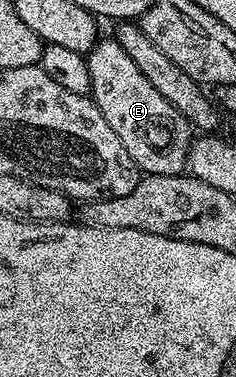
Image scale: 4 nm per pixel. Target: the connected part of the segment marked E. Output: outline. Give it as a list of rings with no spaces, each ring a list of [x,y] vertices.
[[[114,38],[97,40],[86,59],[92,83],[90,99],[102,110],[102,118],[106,118],[110,130],[122,138],[122,146],[134,158],[136,167],[150,176],[181,175],[194,139],[194,129],[188,119],[150,86],[142,70],[130,62],[130,54]]]

